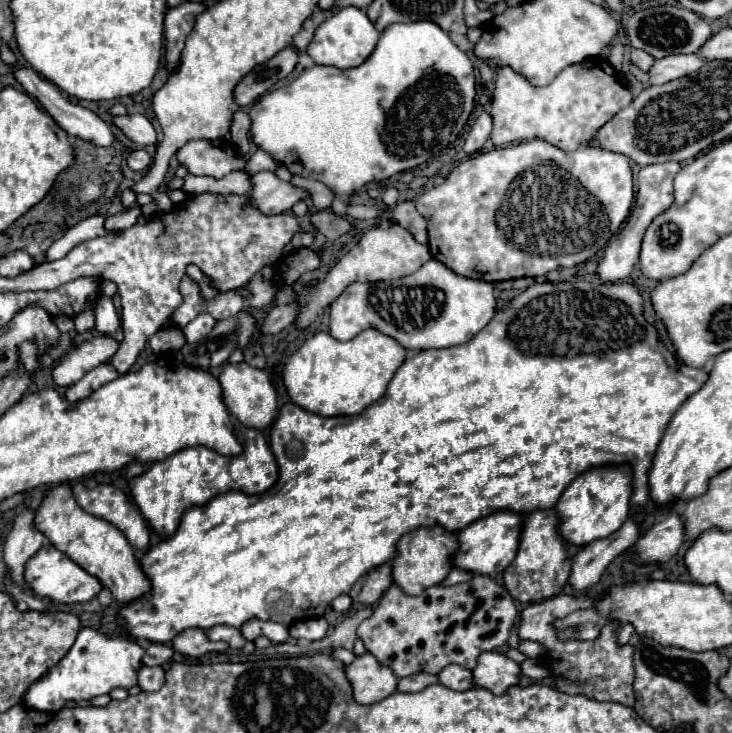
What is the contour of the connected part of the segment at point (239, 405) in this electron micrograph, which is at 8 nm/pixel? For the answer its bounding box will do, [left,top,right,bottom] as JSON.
[217,362,277,430]

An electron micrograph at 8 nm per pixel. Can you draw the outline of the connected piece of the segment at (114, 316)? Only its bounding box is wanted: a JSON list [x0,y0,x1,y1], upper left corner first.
[95,296,121,334]

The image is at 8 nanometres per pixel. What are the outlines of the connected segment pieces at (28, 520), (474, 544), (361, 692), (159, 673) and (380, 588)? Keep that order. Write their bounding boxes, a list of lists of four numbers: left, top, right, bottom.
[[3,510,47,588],[453,510,523,576],[345,654,399,704],[139,666,165,692],[349,562,393,604]]

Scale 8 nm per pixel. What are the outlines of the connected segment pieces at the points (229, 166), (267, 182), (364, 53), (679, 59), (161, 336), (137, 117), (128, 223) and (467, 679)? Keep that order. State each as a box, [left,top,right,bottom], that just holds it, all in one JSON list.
[[177,140,245,178],[249,172,307,214],[307,6,379,68],[649,54,703,84],[149,324,185,354],[111,114,157,146],[105,204,143,230],[439,664,475,692]]

